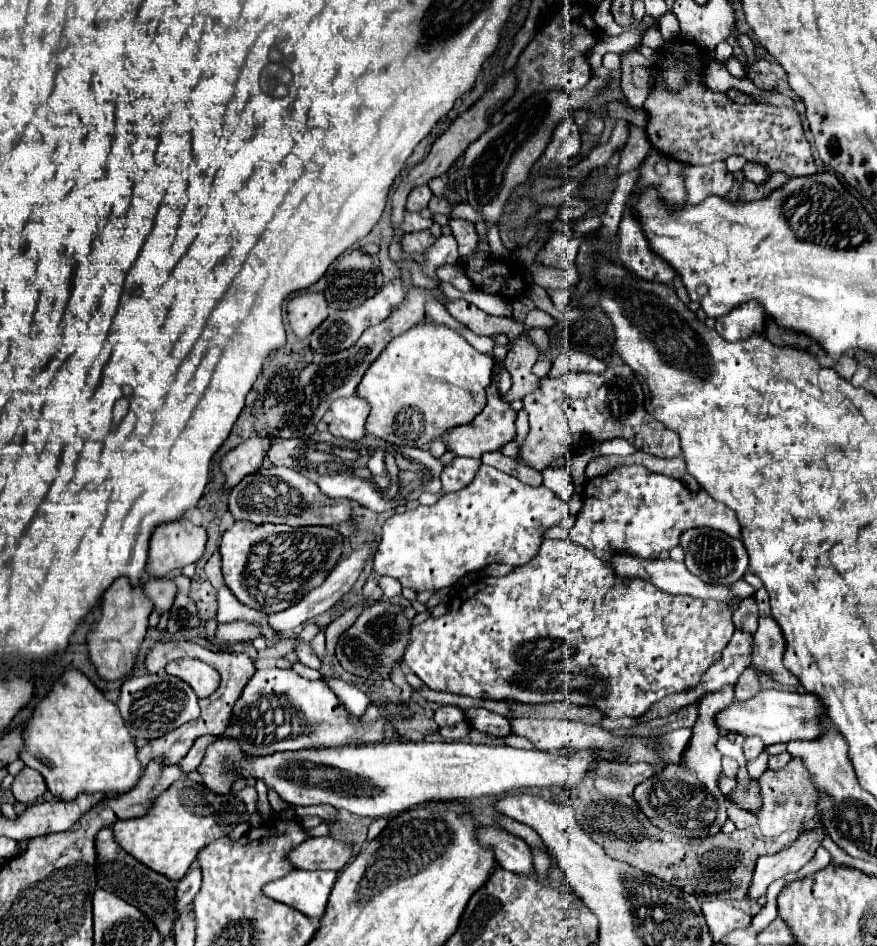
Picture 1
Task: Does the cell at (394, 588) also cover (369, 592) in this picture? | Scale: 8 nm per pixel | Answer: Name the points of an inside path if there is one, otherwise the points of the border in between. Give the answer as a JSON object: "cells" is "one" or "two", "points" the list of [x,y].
{"cells":"two","points":[[376,576],[379,586],[382,588],[384,597]]}

